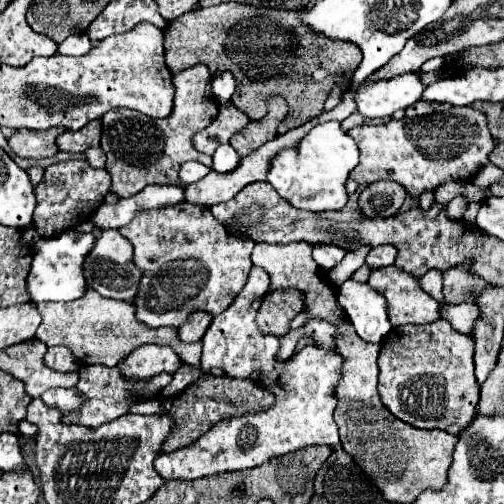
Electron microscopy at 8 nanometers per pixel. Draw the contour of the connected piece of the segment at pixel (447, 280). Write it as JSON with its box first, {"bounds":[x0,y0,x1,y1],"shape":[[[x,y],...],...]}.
{"bounds":[444,265,486,303],"shape":[[[464,265],[444,271],[444,299],[448,303],[472,303],[472,293],[482,289],[482,285],[486,285],[484,279],[470,275]]]}

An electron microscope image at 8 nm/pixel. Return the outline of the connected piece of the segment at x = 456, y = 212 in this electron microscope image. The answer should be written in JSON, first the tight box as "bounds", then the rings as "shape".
{"bounds":[448,195,468,219],"shape":[[[456,195],[456,197],[450,201],[450,205],[448,205],[448,215],[450,215],[452,219],[462,219],[466,207],[468,207],[468,201],[464,199],[464,195]]]}

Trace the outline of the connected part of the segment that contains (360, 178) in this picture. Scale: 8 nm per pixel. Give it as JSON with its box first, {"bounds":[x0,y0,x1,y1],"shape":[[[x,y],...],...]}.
{"bounds":[348,107,494,197],"shape":[[[452,107],[424,117],[402,117],[384,125],[362,125],[348,131],[360,147],[360,165],[352,171],[354,181],[369,185],[380,179],[392,179],[414,197],[422,191],[434,191],[442,181],[468,181],[488,163],[494,139],[486,125],[486,115],[472,107]]]}

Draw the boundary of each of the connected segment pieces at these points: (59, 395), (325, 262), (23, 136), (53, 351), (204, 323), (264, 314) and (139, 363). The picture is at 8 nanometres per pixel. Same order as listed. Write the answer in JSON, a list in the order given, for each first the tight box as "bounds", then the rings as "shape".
[{"bounds":[42,387,84,413],"shape":[[[72,387],[72,389],[50,389],[50,391],[42,393],[42,401],[46,405],[58,407],[62,413],[66,413],[66,411],[78,409],[80,407],[80,401],[84,401],[84,399],[80,397],[78,389]]]},{"bounds":[314,245,346,271],"shape":[[[316,245],[314,247],[314,261],[320,269],[329,271],[344,258],[346,251],[336,245]]]},{"bounds":[8,127,64,159],"shape":[[[50,127],[44,131],[30,131],[30,129],[18,129],[14,131],[14,135],[8,139],[12,151],[18,157],[24,159],[44,159],[44,157],[52,157],[58,153],[56,147],[56,139],[60,133],[64,133],[64,127]]]},{"bounds":[44,347,80,373],"shape":[[[48,347],[48,353],[46,353],[44,361],[50,369],[62,371],[62,373],[70,373],[70,371],[80,369],[80,361],[66,347]]]},{"bounds":[178,311,212,343],"shape":[[[198,311],[198,313],[192,313],[180,327],[178,327],[178,333],[180,333],[180,339],[182,341],[188,341],[188,343],[194,343],[194,341],[200,341],[208,329],[208,325],[212,323],[212,315],[210,313],[204,313],[204,311]]]},{"bounds":[256,289,302,337],"shape":[[[284,289],[276,293],[268,293],[258,311],[256,323],[264,333],[272,333],[282,337],[288,331],[290,321],[302,311],[302,293],[296,289]]]},{"bounds":[118,345,180,379],"shape":[[[142,345],[118,363],[120,371],[124,371],[124,375],[130,379],[148,379],[162,371],[176,373],[180,365],[180,357],[170,347],[156,345]]]}]

